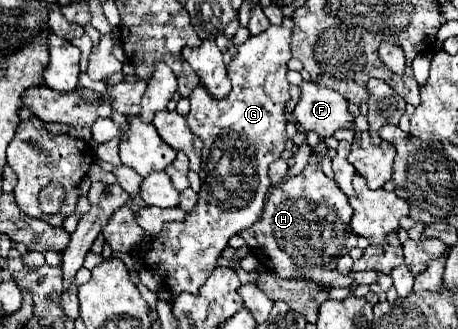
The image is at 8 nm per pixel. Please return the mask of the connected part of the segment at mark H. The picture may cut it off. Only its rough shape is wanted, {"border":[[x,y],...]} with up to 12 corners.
{"border":[[311,162],[241,230],[279,278],[345,288],[353,210]]}

